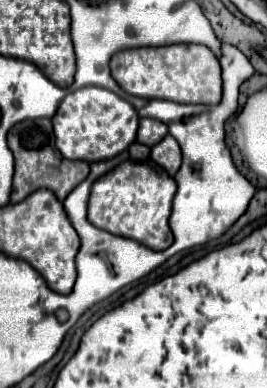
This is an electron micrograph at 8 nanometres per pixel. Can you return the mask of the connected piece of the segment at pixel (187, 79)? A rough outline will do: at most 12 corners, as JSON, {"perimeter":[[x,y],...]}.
{"perimeter":[[199,44],[121,50],[127,94],[217,104],[219,60]]}

